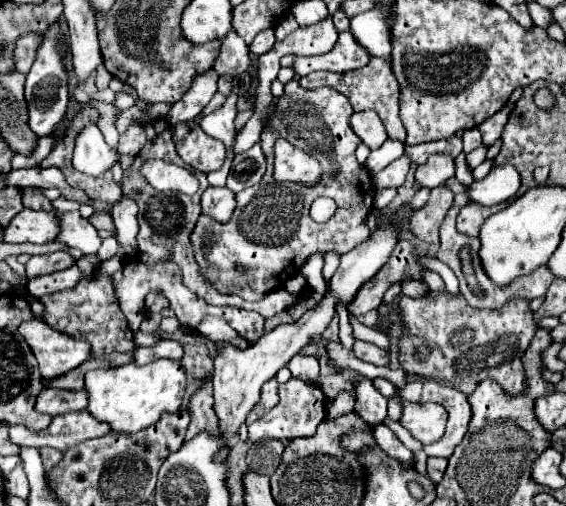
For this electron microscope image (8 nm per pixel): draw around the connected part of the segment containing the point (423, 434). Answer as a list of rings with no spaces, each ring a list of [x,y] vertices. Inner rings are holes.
[[[403,403],[403,417],[401,425],[413,433],[423,445],[429,445],[443,437],[447,411],[439,403]]]

